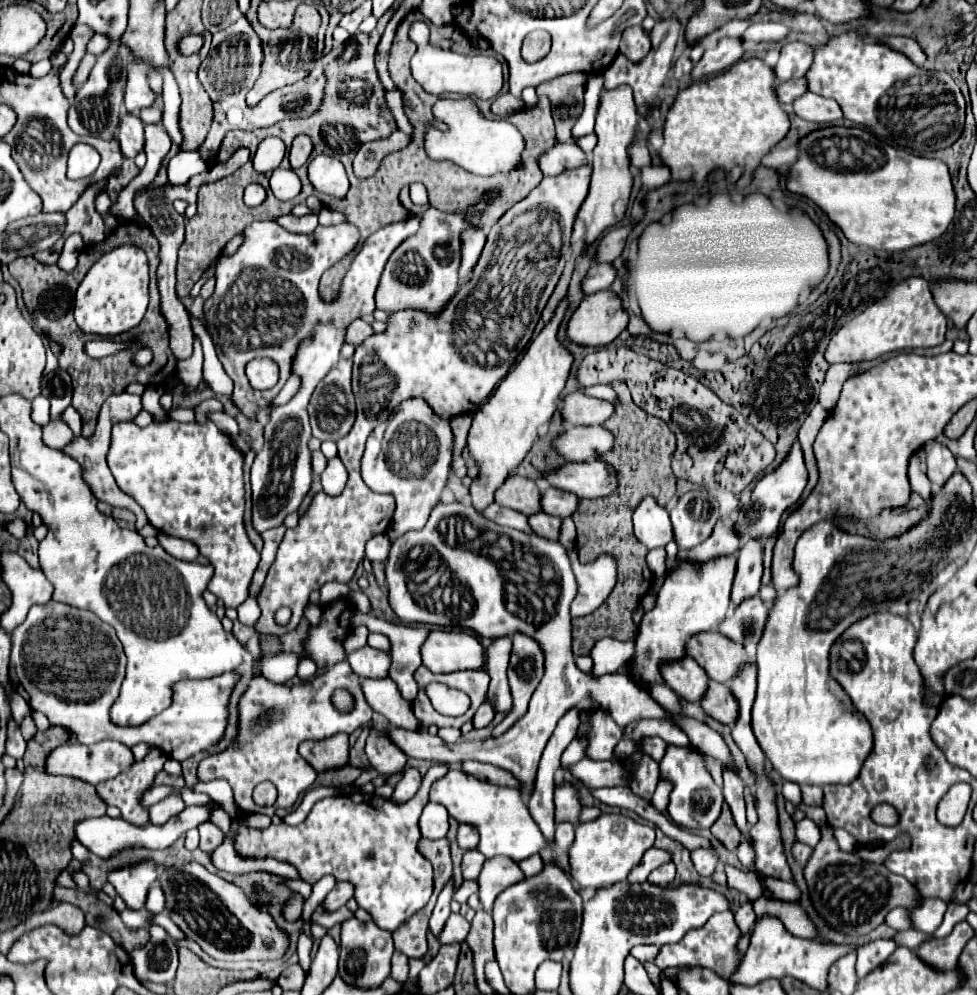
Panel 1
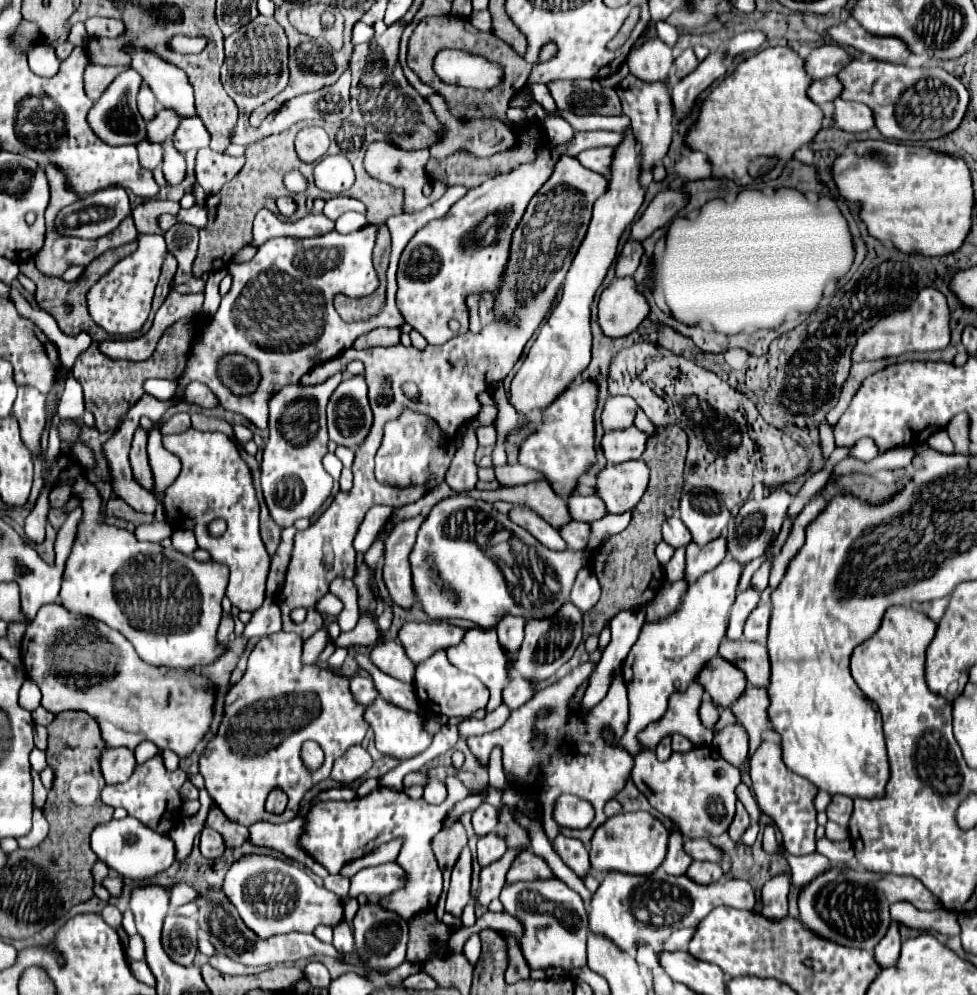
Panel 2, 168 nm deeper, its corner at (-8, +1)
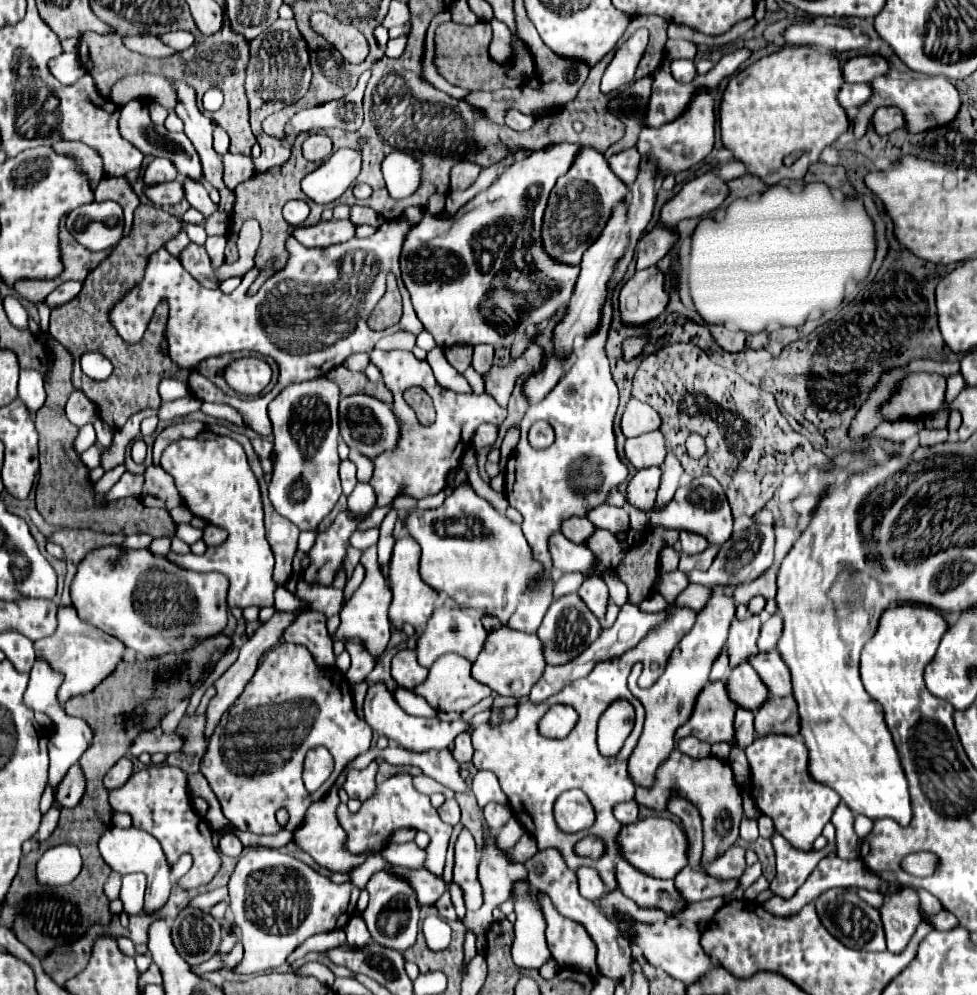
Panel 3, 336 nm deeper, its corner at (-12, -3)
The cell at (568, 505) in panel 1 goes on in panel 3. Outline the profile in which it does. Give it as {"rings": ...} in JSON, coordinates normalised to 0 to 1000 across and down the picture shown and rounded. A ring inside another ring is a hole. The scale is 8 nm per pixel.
{"rings":[[[614,508],[610,512],[606,512],[602,516],[602,522],[612,530],[612,532],[620,532],[624,536],[641,536],[645,532],[645,522],[643,522],[643,514],[637,510],[628,510],[628,508]]]}

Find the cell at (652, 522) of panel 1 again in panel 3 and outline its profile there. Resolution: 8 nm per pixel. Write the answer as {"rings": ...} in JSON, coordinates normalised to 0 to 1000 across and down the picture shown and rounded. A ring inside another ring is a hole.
{"rings":[[[696,534],[696,548],[698,548],[700,556],[710,558],[710,556],[719,556],[725,550],[725,544],[719,538],[712,538],[706,534]]]}

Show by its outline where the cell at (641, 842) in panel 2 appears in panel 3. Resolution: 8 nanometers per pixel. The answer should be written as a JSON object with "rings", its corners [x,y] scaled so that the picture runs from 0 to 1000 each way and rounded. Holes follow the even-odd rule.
{"rings":[[[663,821],[643,831],[637,831],[635,853],[637,853],[637,859],[643,863],[643,867],[653,871],[661,879],[667,879],[673,883],[690,883],[690,879],[704,869],[702,837],[696,827],[684,821]]]}

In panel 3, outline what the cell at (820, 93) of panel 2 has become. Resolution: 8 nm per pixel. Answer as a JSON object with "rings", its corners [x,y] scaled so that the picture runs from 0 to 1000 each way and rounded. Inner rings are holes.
{"rings":[[[864,83],[862,85],[862,89],[860,89],[860,95],[858,95],[858,99],[860,99],[860,106],[866,110],[866,114],[870,116],[870,120],[876,116],[876,112],[884,106],[884,104],[888,104],[890,102],[890,97],[893,97],[893,87],[890,85],[886,85],[886,83]]]}

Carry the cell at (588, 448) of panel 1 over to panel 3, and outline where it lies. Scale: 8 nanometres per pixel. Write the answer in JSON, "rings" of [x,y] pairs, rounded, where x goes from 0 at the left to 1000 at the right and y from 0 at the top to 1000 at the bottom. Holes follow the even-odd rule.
{"rings":[[[676,433],[659,435],[659,437],[655,437],[655,439],[641,441],[639,455],[641,455],[643,463],[645,463],[651,471],[661,471],[661,469],[669,469],[669,467],[680,467],[682,441],[680,441],[680,437],[678,437]]]}

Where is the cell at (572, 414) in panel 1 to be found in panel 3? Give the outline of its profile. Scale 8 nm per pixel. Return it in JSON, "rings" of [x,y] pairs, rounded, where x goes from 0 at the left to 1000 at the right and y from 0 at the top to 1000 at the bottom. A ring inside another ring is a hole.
{"rings":[[[645,401],[639,417],[637,417],[637,435],[641,439],[653,439],[665,433],[673,433],[676,431],[676,417],[673,413],[669,413],[665,407],[653,403],[653,401]]]}

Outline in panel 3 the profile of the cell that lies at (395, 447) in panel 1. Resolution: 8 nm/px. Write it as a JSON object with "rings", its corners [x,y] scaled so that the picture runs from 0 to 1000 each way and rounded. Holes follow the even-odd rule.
{"rings":[[[418,536],[407,538],[405,548],[403,548],[403,554],[401,554],[399,578],[397,578],[399,592],[403,596],[403,602],[399,606],[397,620],[399,620],[399,624],[403,626],[403,630],[407,634],[411,634],[411,628],[414,626],[420,626],[424,630],[436,628],[436,624],[440,622],[440,618],[444,614],[444,604],[448,602],[448,596],[432,584],[432,580],[428,576],[428,562],[430,562],[430,550],[428,550],[428,546]]]}

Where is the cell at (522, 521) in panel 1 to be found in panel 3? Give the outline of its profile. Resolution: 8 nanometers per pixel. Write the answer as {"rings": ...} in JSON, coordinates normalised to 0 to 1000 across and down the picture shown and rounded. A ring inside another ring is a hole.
{"rings":[[[575,536],[565,538],[563,546],[565,554],[565,582],[570,584],[578,576],[596,576],[596,578],[608,578],[610,576],[610,558],[598,548],[590,548],[581,544]]]}

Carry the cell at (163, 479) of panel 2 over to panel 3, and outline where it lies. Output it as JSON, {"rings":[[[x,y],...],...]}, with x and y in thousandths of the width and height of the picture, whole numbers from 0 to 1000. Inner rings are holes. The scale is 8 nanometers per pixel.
{"rings":[[[168,539],[164,542],[158,542],[153,549],[153,553],[161,558],[170,558],[174,554],[175,541]]]}

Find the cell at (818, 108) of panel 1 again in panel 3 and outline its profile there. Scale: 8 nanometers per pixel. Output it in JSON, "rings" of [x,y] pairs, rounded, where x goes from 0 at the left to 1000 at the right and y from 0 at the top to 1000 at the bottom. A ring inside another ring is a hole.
{"rings":[[[899,108],[893,124],[901,136],[909,136],[921,128],[925,128],[925,114],[919,108]]]}

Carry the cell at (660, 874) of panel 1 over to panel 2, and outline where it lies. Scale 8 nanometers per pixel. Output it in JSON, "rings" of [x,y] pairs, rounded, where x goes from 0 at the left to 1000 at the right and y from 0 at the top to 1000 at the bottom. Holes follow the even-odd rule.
{"rings":[[[689,831],[689,836],[685,841],[682,863],[678,867],[678,873],[684,879],[702,879],[708,863],[700,857],[699,840],[694,831]]]}

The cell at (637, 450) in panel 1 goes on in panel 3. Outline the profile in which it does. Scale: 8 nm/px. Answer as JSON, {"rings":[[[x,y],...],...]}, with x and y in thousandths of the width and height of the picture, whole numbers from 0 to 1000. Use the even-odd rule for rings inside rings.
{"rings":[[[663,532],[661,544],[657,550],[647,550],[635,570],[631,572],[633,580],[643,588],[645,602],[655,606],[667,596],[671,574],[673,574],[673,556],[694,544],[694,534],[688,532]]]}

